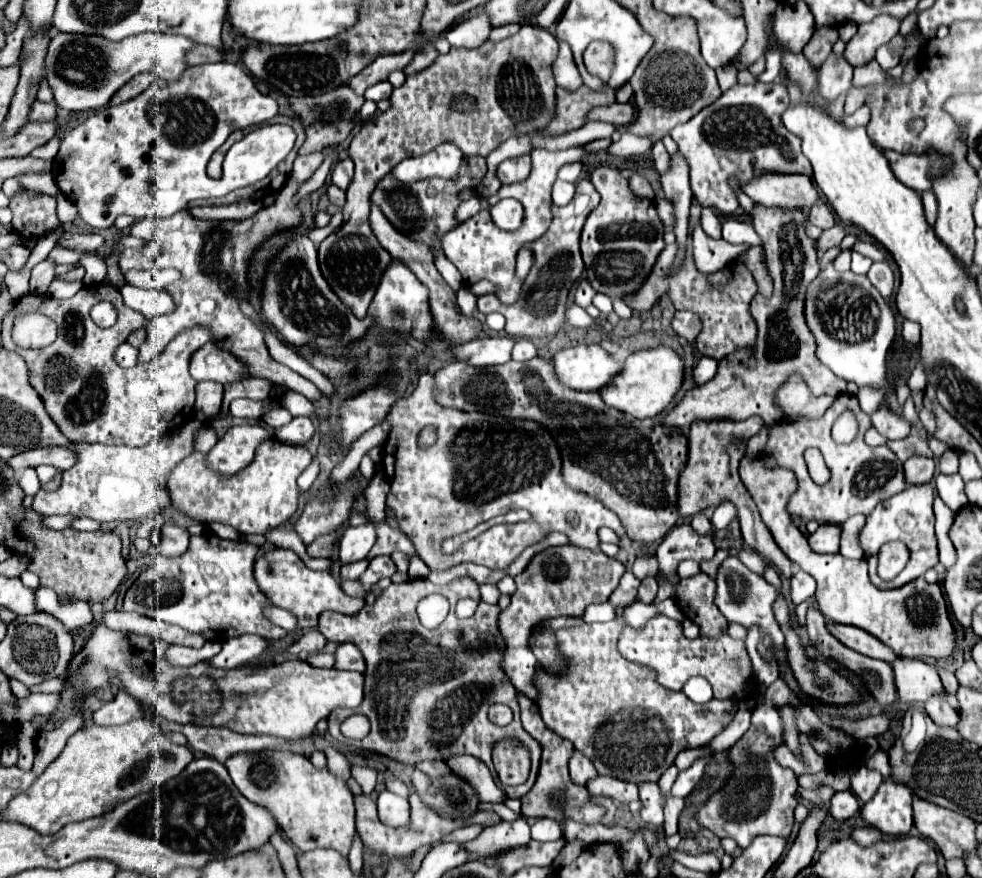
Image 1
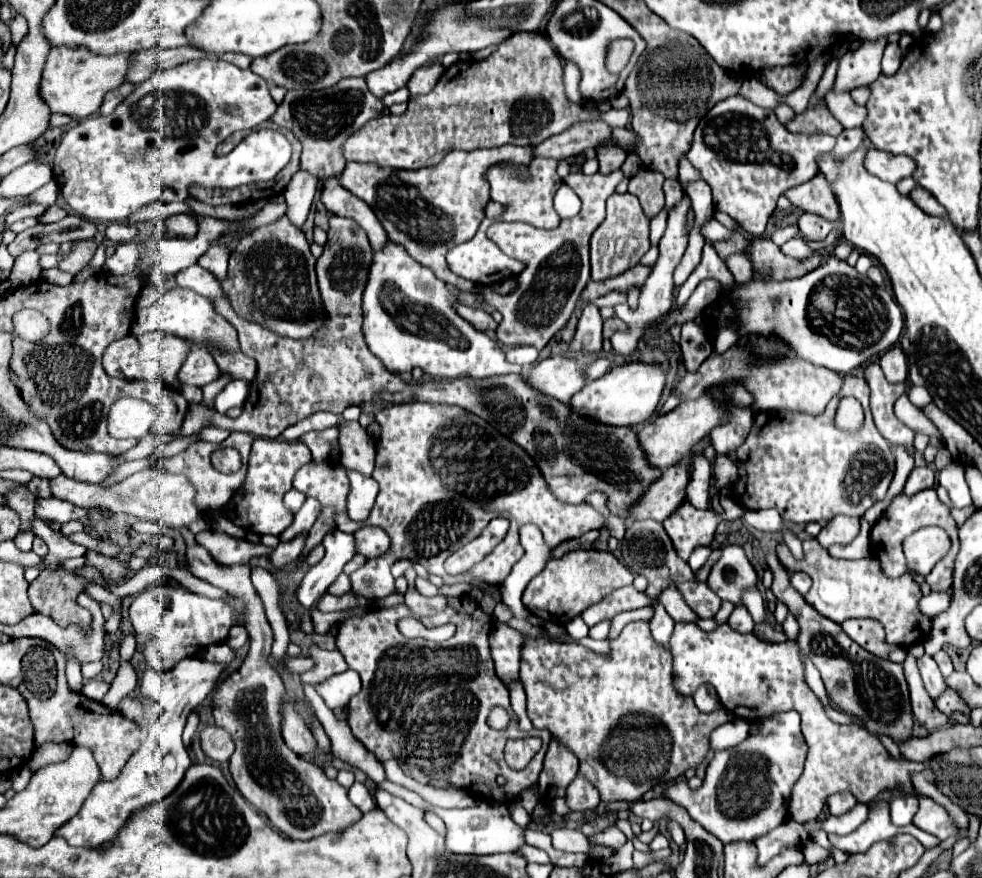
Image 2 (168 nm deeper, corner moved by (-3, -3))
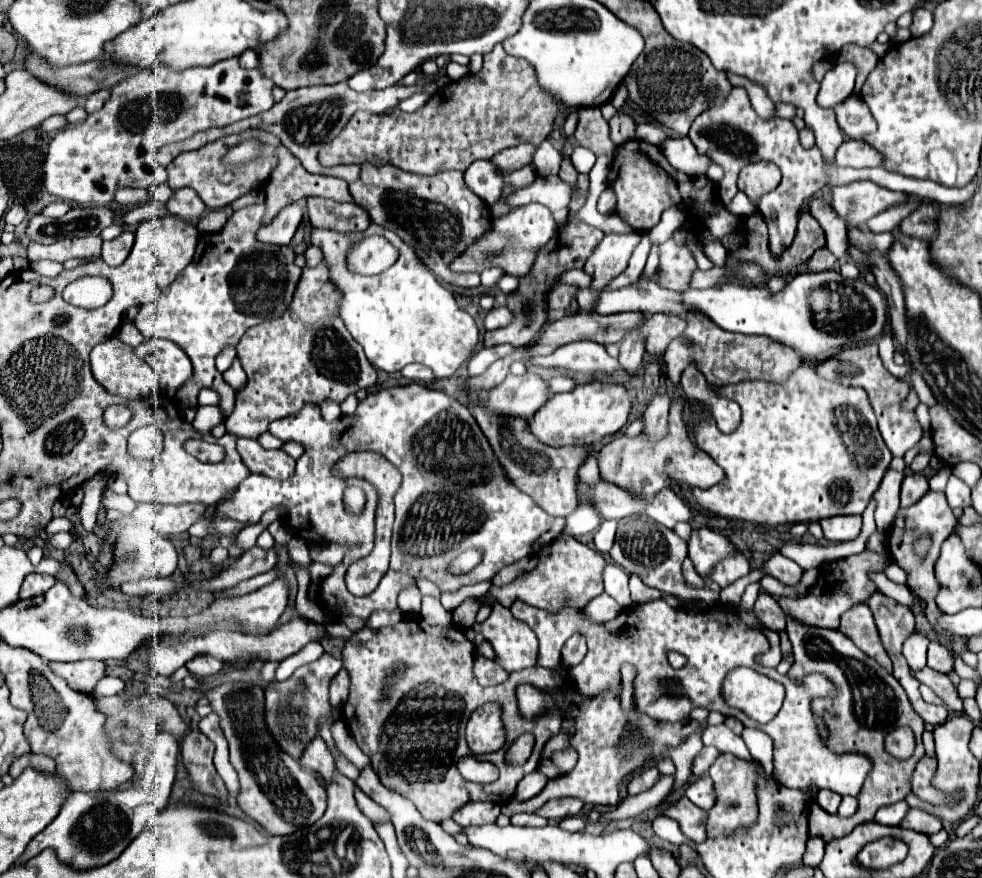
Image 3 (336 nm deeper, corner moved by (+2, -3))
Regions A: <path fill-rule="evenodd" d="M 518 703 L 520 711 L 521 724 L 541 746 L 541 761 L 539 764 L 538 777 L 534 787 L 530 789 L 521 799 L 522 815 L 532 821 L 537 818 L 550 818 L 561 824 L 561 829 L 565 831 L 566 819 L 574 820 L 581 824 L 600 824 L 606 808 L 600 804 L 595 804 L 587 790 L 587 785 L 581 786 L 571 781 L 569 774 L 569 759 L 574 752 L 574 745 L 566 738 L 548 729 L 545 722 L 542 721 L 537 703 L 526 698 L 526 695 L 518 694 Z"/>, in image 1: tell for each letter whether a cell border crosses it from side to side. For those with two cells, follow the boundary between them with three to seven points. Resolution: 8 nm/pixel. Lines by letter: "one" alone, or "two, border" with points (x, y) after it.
A: one

